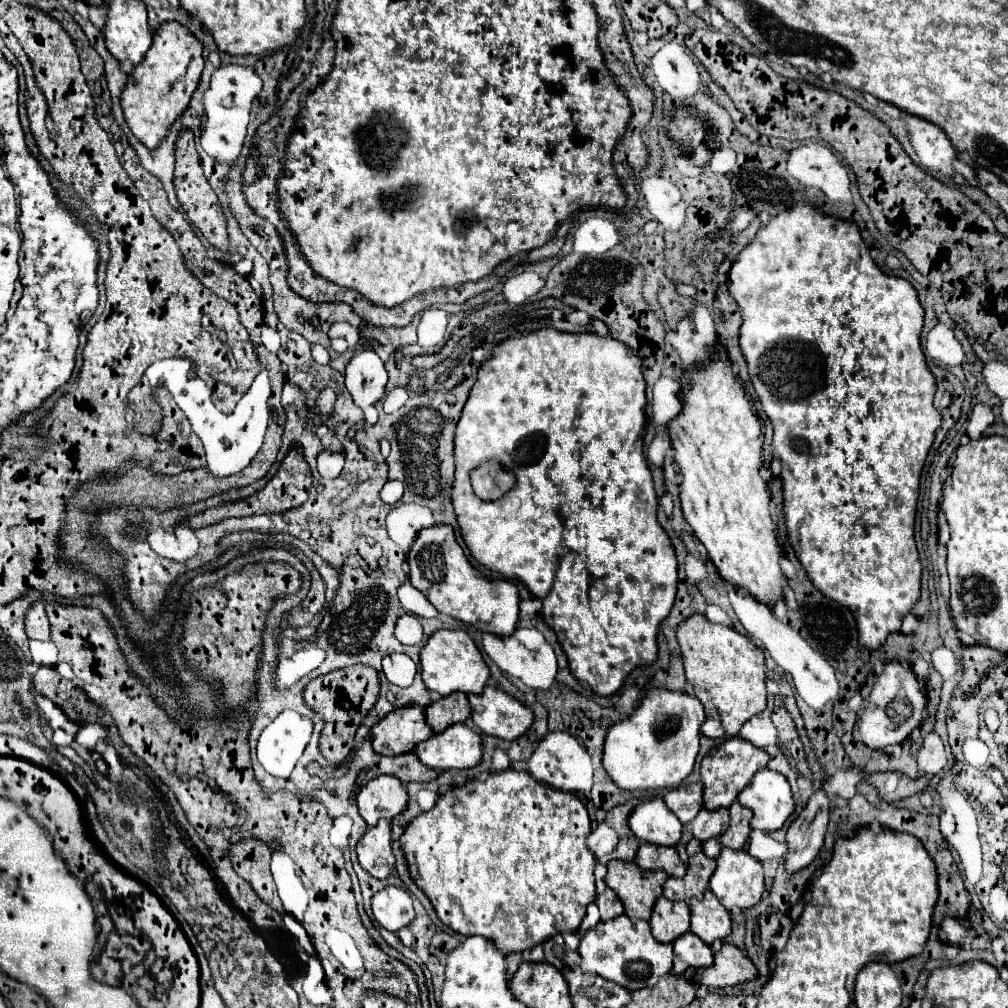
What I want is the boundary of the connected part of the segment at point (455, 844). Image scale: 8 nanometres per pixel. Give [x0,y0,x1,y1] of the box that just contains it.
[400,768,596,954]

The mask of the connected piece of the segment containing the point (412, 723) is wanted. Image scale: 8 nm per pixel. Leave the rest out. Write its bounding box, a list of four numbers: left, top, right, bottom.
[370,706,432,756]

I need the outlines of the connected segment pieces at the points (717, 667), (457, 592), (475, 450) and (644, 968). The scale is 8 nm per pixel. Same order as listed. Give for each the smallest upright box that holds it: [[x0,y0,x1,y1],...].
[[676,616,766,738],[410,524,518,636],[452,328,678,696],[578,914,672,992]]

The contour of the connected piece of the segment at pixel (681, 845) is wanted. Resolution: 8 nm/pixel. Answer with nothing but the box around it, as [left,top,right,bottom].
[676,808,730,862]

